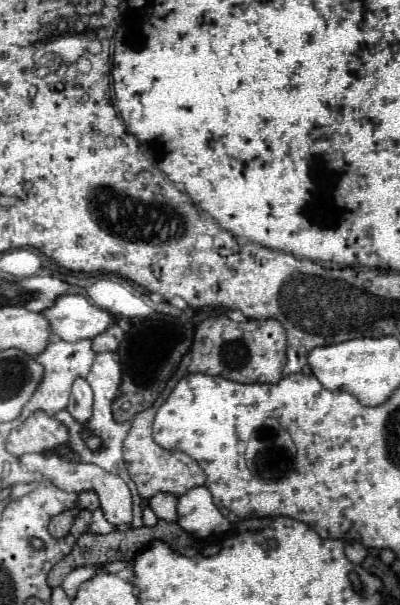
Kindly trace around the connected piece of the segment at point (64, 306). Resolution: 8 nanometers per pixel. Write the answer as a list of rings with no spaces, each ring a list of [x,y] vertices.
[[[64,294],[54,302],[54,306],[40,314],[50,322],[50,332],[66,342],[94,338],[114,322],[106,310],[94,306],[82,294]]]

